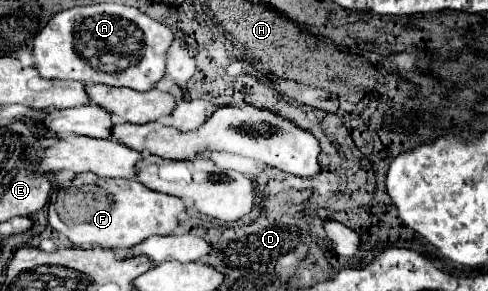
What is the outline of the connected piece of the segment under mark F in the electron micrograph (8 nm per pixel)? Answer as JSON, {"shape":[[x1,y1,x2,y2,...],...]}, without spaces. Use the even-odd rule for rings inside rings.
{"shape":[[98,179,94,183,86,183,82,187,60,187,56,191,54,203,48,203,48,223,54,231,68,237,74,245,94,245,102,249,128,249,142,239,152,235,168,235,174,227,178,227,178,215,184,211,184,203,156,191,146,191,134,179]]}

